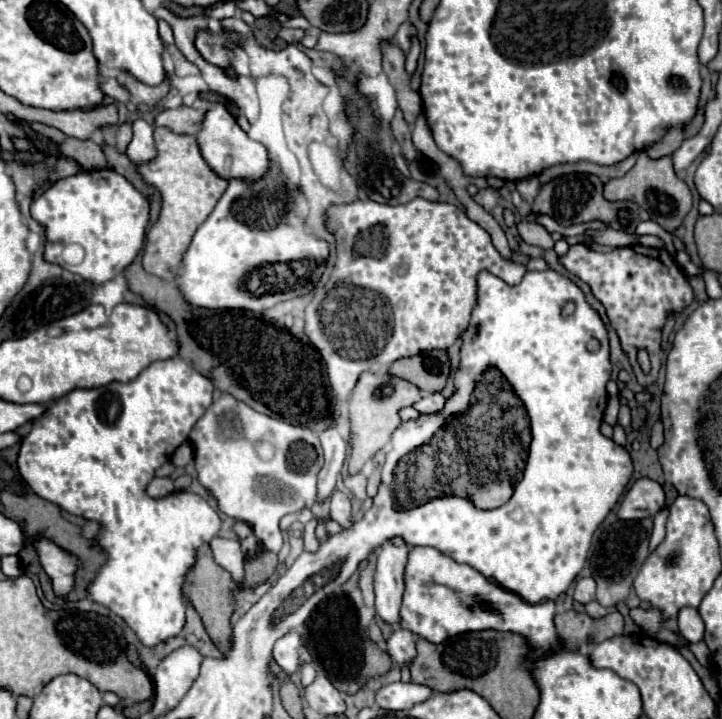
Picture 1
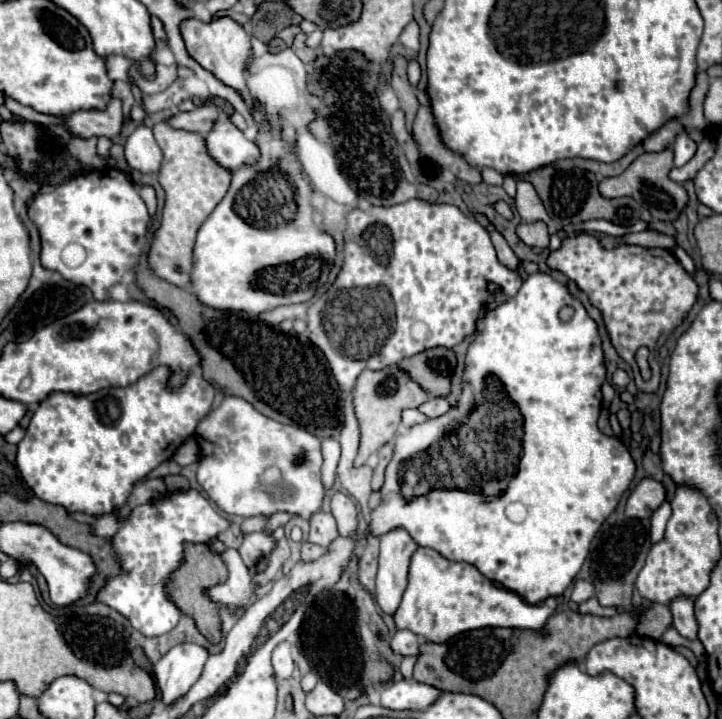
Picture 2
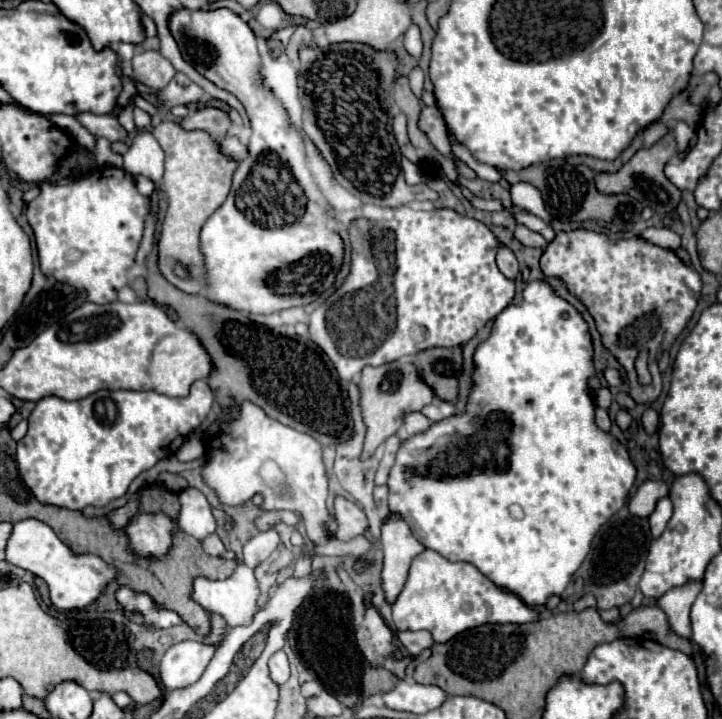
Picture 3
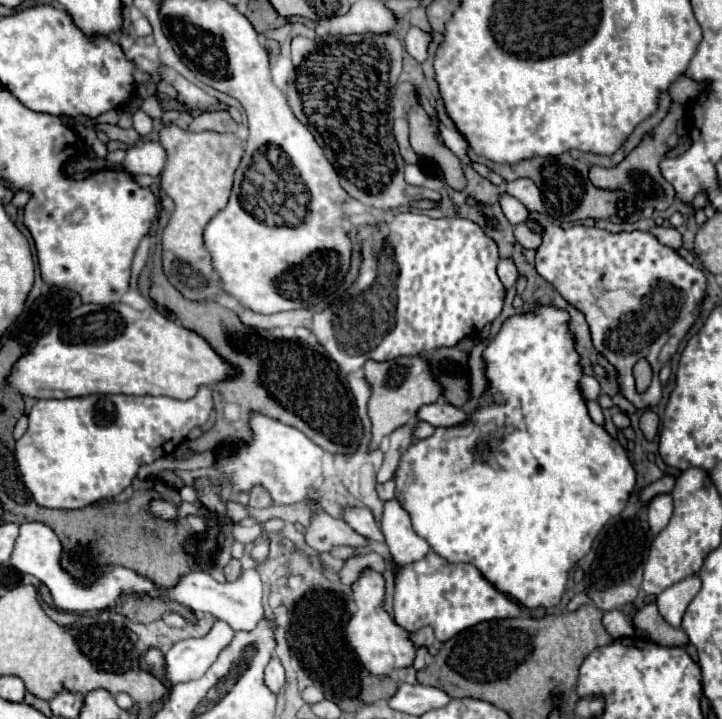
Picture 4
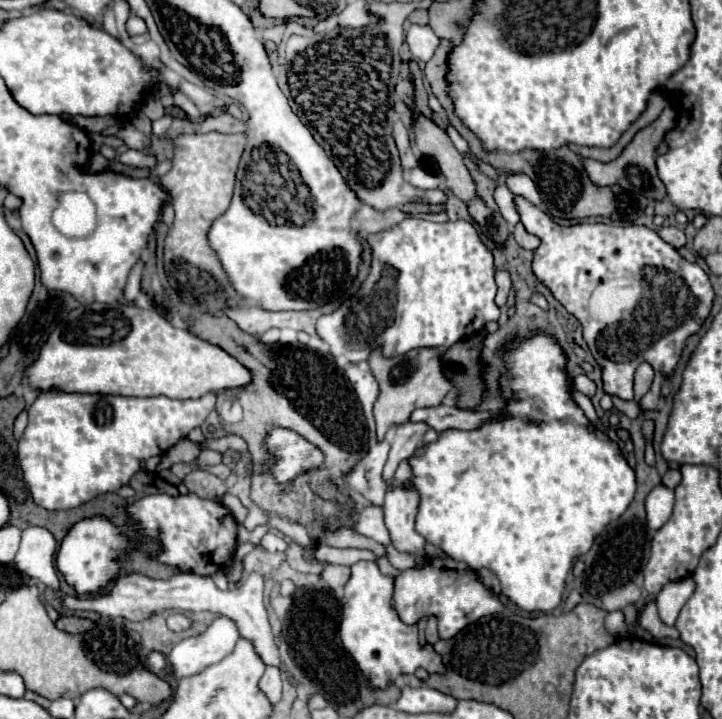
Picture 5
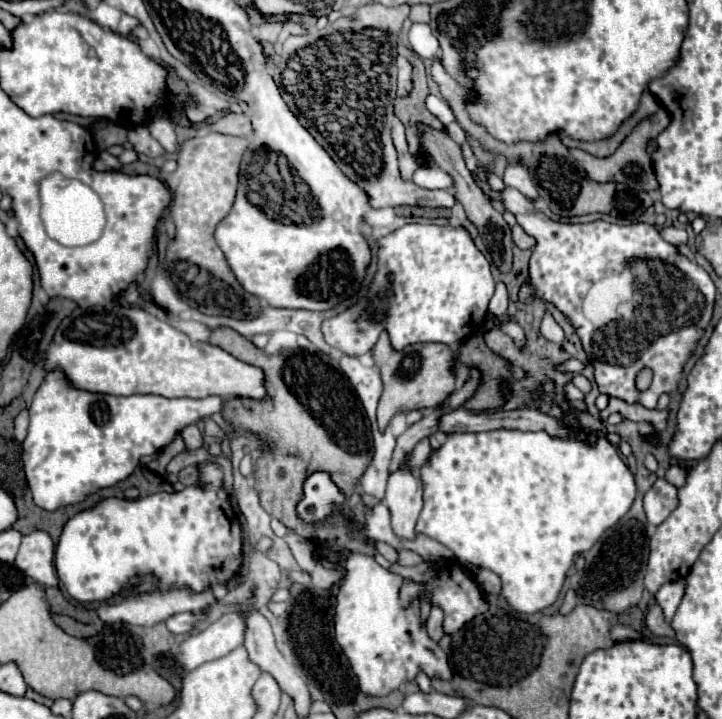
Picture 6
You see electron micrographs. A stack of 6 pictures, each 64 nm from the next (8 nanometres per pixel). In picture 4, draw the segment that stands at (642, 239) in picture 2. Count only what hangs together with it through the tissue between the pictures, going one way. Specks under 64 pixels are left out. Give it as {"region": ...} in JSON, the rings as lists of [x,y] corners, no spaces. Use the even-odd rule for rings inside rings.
{"region":[[[656,226],[656,228],[652,228],[652,230],[648,230],[652,236],[656,236],[658,238],[658,242],[660,244],[664,244],[664,246],[670,246],[670,248],[674,248],[674,250],[678,250],[680,246],[682,246],[682,236],[680,236],[680,232],[676,230],[676,228],[664,228],[664,226]]]}

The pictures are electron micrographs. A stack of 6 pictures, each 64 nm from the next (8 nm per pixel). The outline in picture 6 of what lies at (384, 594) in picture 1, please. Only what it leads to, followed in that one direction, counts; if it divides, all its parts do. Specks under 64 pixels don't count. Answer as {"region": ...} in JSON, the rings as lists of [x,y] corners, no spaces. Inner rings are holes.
{"region":[[[396,470],[388,478],[384,504],[390,510],[392,530],[402,540],[416,538],[414,526],[422,510],[422,482],[408,470]]]}

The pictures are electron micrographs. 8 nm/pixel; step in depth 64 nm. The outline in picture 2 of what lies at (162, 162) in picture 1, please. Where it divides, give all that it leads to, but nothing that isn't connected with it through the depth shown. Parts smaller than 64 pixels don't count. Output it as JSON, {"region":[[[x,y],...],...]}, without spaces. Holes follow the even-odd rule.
{"region":[[[160,122],[154,126],[154,136],[164,154],[160,170],[156,172],[156,180],[166,192],[166,212],[162,212],[160,228],[152,236],[148,266],[158,278],[164,278],[174,286],[186,288],[190,286],[192,248],[196,232],[228,192],[232,176],[226,168],[222,168],[208,156],[204,138],[200,134],[176,130],[166,122]]]}

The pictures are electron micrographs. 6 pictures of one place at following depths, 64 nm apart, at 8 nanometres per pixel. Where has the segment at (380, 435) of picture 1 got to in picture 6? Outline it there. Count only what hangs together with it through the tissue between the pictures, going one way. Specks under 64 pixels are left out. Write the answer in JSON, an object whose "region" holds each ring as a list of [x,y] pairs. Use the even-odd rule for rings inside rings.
{"region":[[[382,332],[376,346],[372,348],[372,356],[384,384],[384,390],[378,402],[378,412],[376,412],[380,432],[386,430],[388,422],[392,420],[396,412],[436,408],[454,392],[456,376],[452,372],[452,366],[456,362],[456,354],[444,344],[414,344],[402,352],[396,352],[390,346],[388,334]]]}

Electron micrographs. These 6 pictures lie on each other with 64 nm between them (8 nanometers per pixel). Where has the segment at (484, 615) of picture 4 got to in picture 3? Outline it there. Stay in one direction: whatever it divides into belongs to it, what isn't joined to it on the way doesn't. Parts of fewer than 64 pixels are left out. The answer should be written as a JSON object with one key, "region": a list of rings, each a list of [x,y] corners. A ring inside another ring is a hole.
{"region":[[[426,548],[412,560],[406,586],[392,606],[392,618],[398,630],[428,630],[434,642],[448,642],[456,634],[482,624],[536,622],[540,612],[526,606],[516,594],[498,588],[476,566],[450,562]]]}

